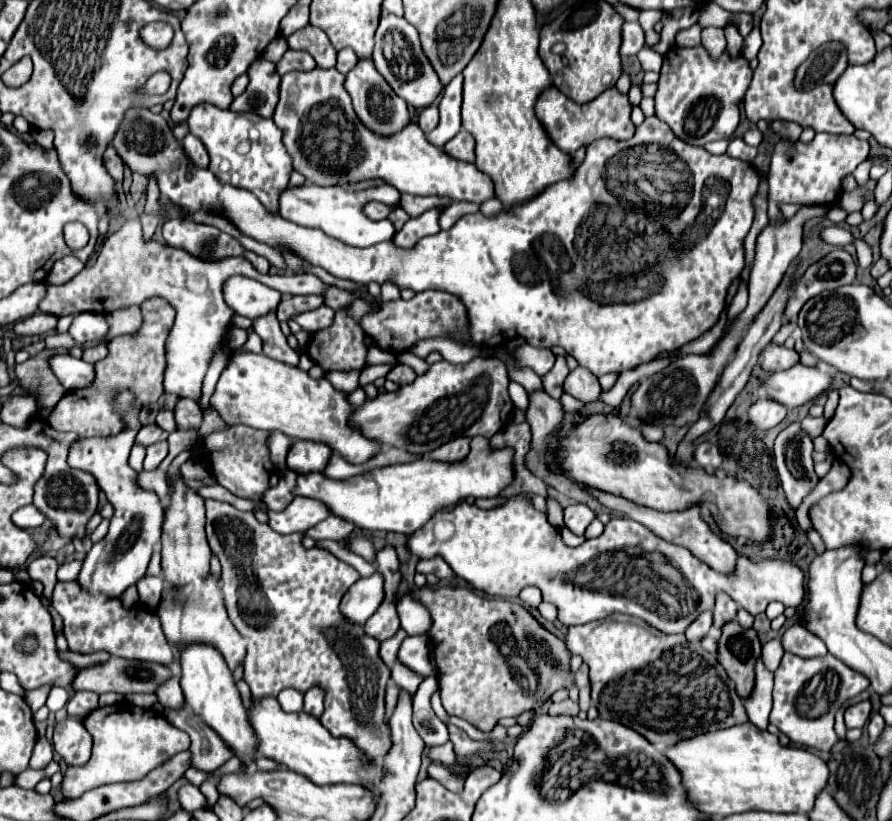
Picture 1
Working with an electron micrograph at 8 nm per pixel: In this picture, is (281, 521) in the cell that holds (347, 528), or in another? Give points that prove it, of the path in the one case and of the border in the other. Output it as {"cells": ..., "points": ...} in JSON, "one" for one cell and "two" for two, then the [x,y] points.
{"cells":"two","points":[[304,533],[309,528],[325,520],[330,513]]}

